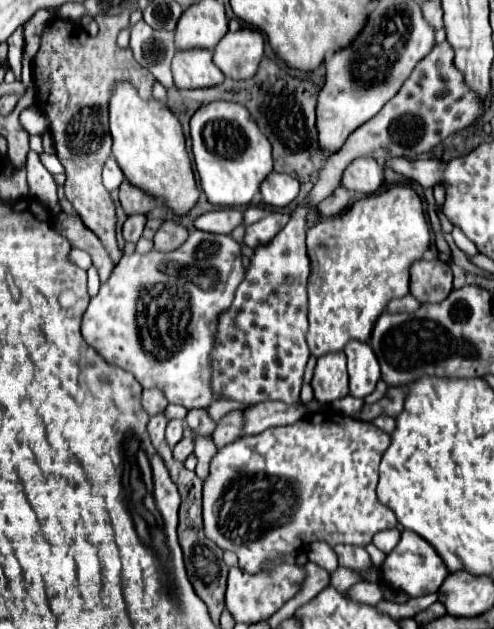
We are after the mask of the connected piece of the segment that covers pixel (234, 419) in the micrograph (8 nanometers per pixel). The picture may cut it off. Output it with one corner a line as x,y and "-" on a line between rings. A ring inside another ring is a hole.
231,411
231,413
227,413
217,423
217,429
213,433
213,441
215,441
217,449
223,449
223,445
241,439
239,431
243,431
243,411

